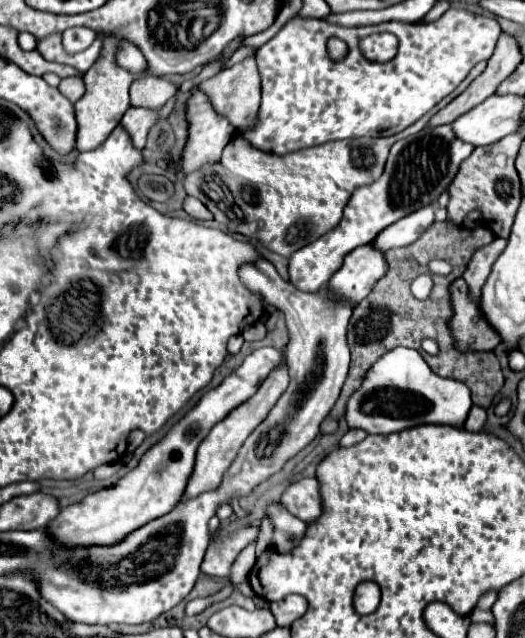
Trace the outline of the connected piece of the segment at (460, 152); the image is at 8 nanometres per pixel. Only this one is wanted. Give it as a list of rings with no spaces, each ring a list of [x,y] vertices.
[[[451,125],[423,129],[407,139],[397,141],[391,147],[383,175],[375,183],[367,187],[357,187],[353,191],[341,223],[333,231],[319,237],[315,243],[309,243],[307,247],[291,255],[289,259],[291,283],[307,293],[315,293],[321,287],[325,287],[331,275],[337,269],[341,269],[343,259],[349,251],[373,241],[375,235],[379,235],[379,231],[383,231],[391,223],[435,201],[449,187],[449,183],[459,171],[459,165],[471,155],[473,149],[475,147],[471,143],[465,143],[455,137]]]

